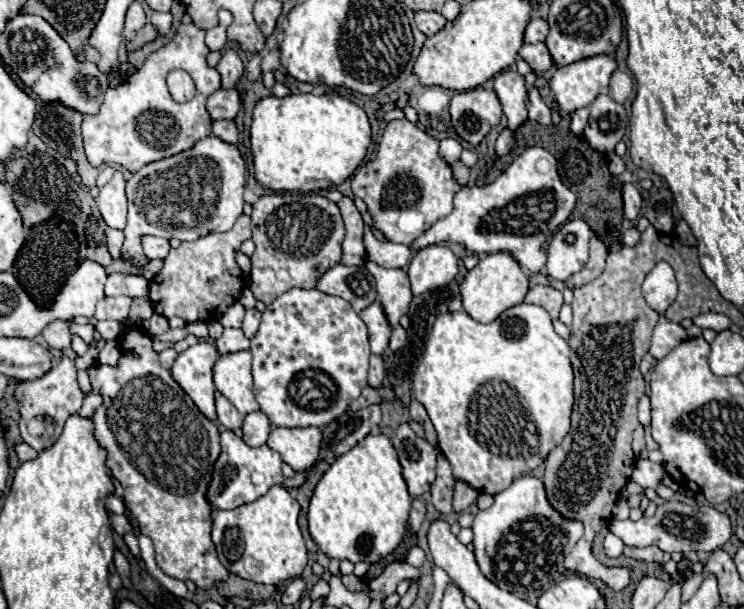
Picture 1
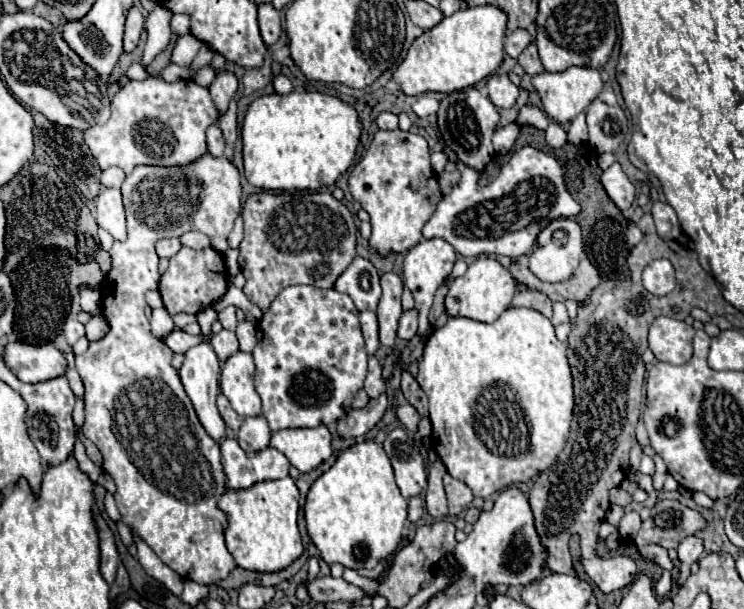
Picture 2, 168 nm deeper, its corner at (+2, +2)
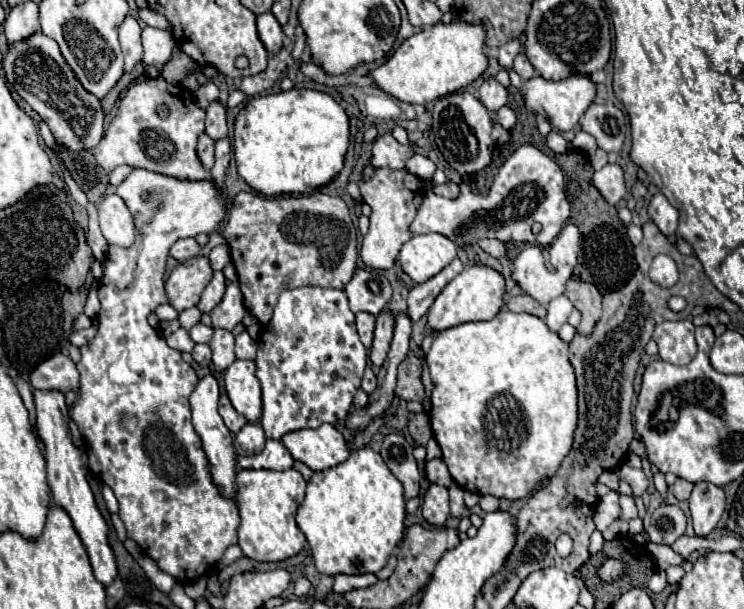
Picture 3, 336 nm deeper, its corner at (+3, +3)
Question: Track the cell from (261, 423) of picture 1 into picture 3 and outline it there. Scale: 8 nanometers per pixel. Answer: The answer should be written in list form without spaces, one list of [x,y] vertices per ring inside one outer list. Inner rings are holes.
[[[259,422],[245,424],[239,430],[239,434],[235,436],[235,452],[239,456],[257,454],[263,450],[263,444],[265,444],[265,432],[263,432],[263,426]]]

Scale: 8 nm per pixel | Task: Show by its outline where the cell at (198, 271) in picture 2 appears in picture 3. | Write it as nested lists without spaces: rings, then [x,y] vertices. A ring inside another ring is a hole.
[[[195,256],[191,260],[179,262],[165,280],[165,294],[169,304],[177,312],[197,306],[211,278],[213,270],[207,256]]]

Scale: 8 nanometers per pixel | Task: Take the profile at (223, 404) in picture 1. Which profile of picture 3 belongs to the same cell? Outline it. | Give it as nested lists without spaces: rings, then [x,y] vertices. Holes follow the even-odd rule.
[[[221,394],[221,398],[219,398],[219,414],[221,414],[225,426],[227,426],[233,434],[237,434],[237,432],[247,424],[247,420],[231,406],[227,394]]]

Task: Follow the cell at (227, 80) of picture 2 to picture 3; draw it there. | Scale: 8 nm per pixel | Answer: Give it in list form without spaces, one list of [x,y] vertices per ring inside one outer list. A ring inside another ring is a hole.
[[[213,100],[207,108],[207,120],[205,120],[207,128],[205,132],[213,138],[213,140],[219,140],[227,134],[227,110],[225,106],[221,104],[221,100]]]

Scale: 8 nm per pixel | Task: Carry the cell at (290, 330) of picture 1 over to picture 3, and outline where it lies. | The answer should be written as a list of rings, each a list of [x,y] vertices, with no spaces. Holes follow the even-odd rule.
[[[319,286],[285,290],[271,322],[261,328],[255,364],[263,390],[261,426],[267,438],[279,440],[293,430],[345,420],[367,366],[367,348],[359,340],[345,292]]]

